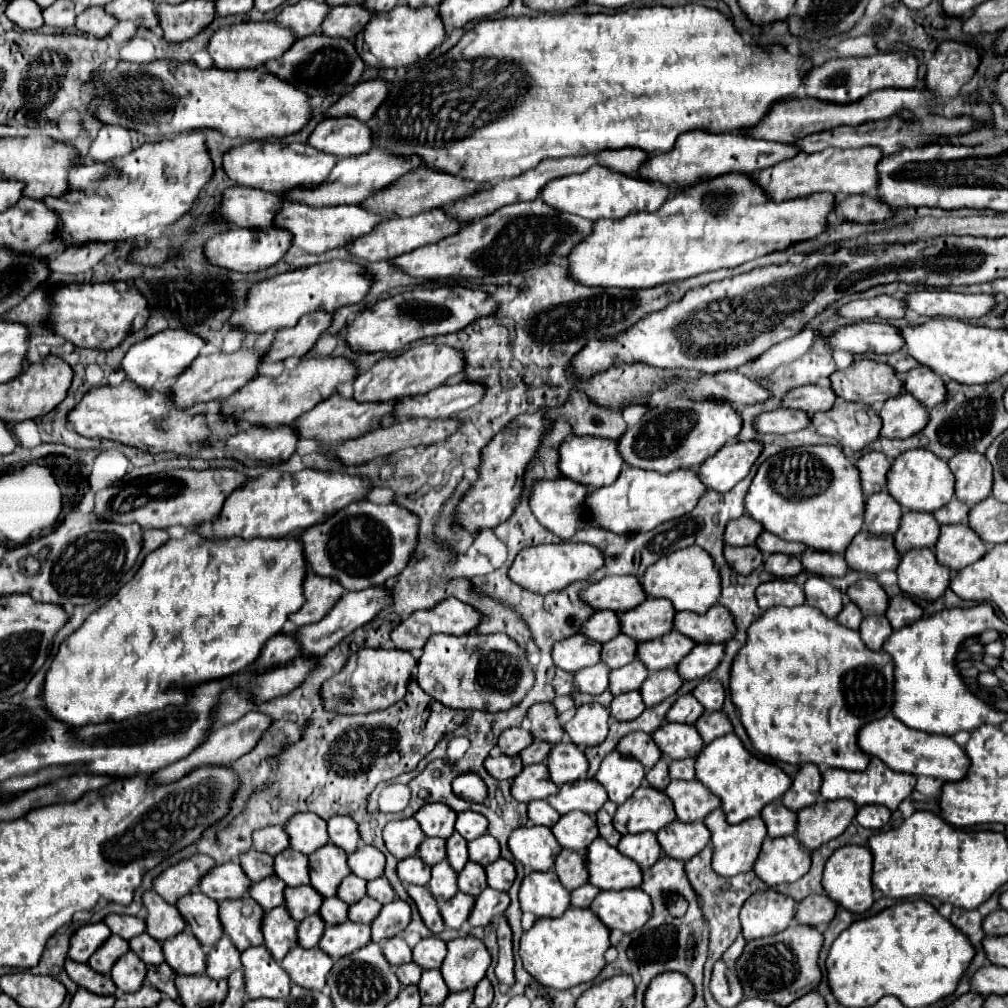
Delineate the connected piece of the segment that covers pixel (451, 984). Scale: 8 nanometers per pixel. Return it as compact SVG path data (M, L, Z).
M461 937L447 943L447 957L441 965L441 975L449 991L473 989L485 977L491 955L483 941L475 937Z

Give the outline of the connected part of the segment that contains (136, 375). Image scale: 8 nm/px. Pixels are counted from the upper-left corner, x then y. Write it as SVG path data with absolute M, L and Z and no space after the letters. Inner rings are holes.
M167 329L167 331L155 333L143 341L137 341L135 345L131 345L131 349L125 353L125 357L121 361L121 369L125 371L127 379L137 383L141 389L161 391L161 387L167 387L169 383L173 383L177 379L177 375L183 373L183 369L187 369L191 365L191 361L199 355L203 345L205 345L203 339L199 339L197 335L191 335L189 331Z

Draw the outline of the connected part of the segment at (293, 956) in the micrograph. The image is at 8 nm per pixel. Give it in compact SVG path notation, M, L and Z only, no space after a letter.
M293 947L281 961L281 967L287 971L293 983L305 989L321 991L325 987L327 973L333 967L333 959L327 953L323 953L319 947L313 949Z

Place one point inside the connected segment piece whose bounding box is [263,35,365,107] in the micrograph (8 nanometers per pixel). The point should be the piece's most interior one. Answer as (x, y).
(322, 67)

